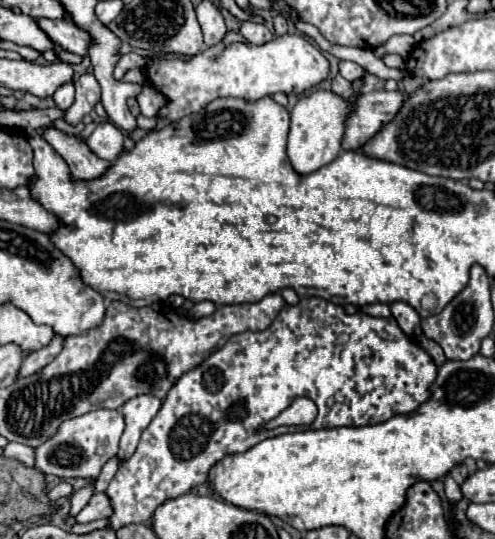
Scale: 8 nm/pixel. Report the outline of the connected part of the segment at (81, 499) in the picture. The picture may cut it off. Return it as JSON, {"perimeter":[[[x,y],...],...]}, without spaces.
{"perimeter":[[[89,484],[89,486],[83,486],[81,490],[77,490],[71,496],[71,516],[77,516],[79,510],[85,508],[85,504],[91,500],[93,492],[95,492],[95,484]]]}

